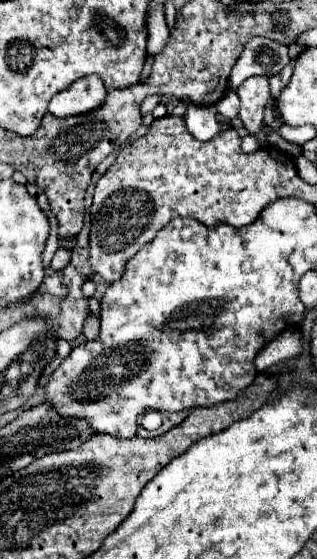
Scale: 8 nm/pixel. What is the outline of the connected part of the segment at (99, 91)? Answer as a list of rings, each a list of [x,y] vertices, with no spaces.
[[[98,75],[78,79],[70,89],[54,95],[50,101],[50,113],[54,117],[72,117],[98,107],[106,99],[106,87]]]

